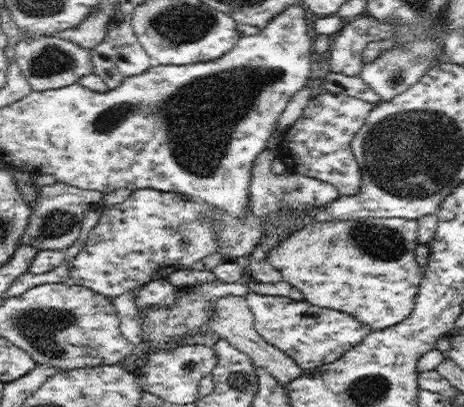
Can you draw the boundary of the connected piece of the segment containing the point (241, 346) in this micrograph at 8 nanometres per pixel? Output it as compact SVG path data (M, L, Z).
M230 295L216 300L213 314L215 315L208 319L206 327L211 329L217 338L223 338L238 350L244 351L252 359L255 366L267 370L281 385L286 386L291 380L302 376L303 369L296 364L293 358L260 336L260 333L255 329L255 318L245 297Z

